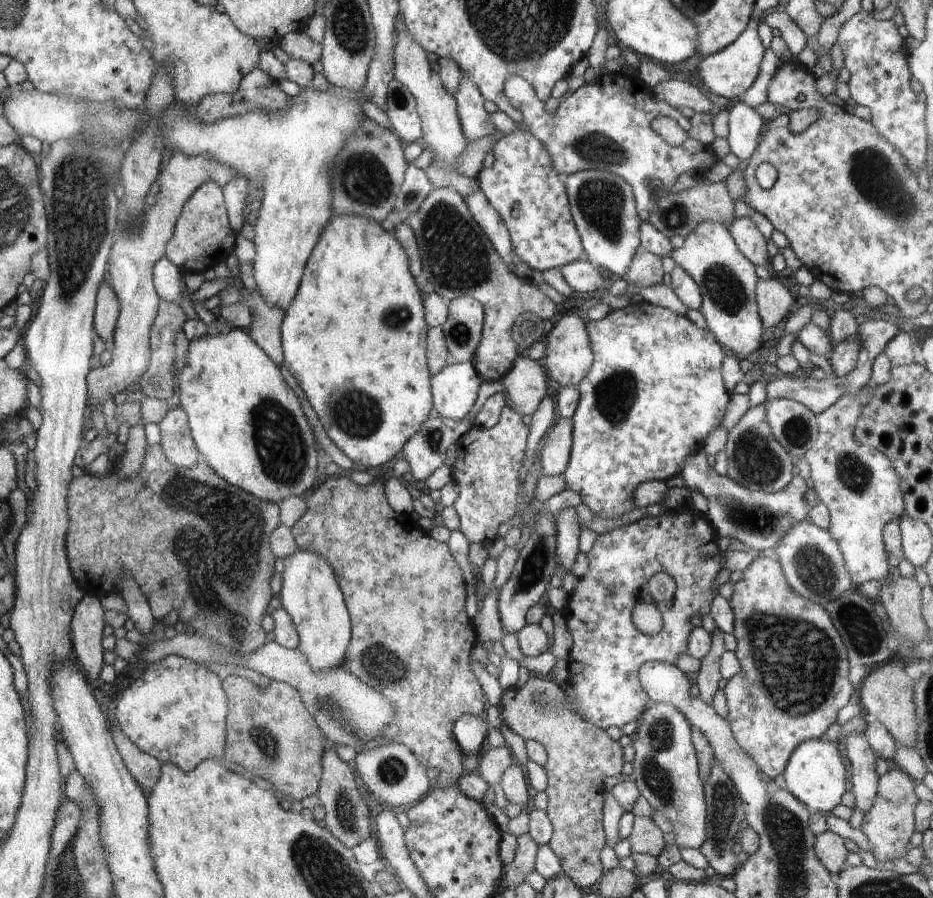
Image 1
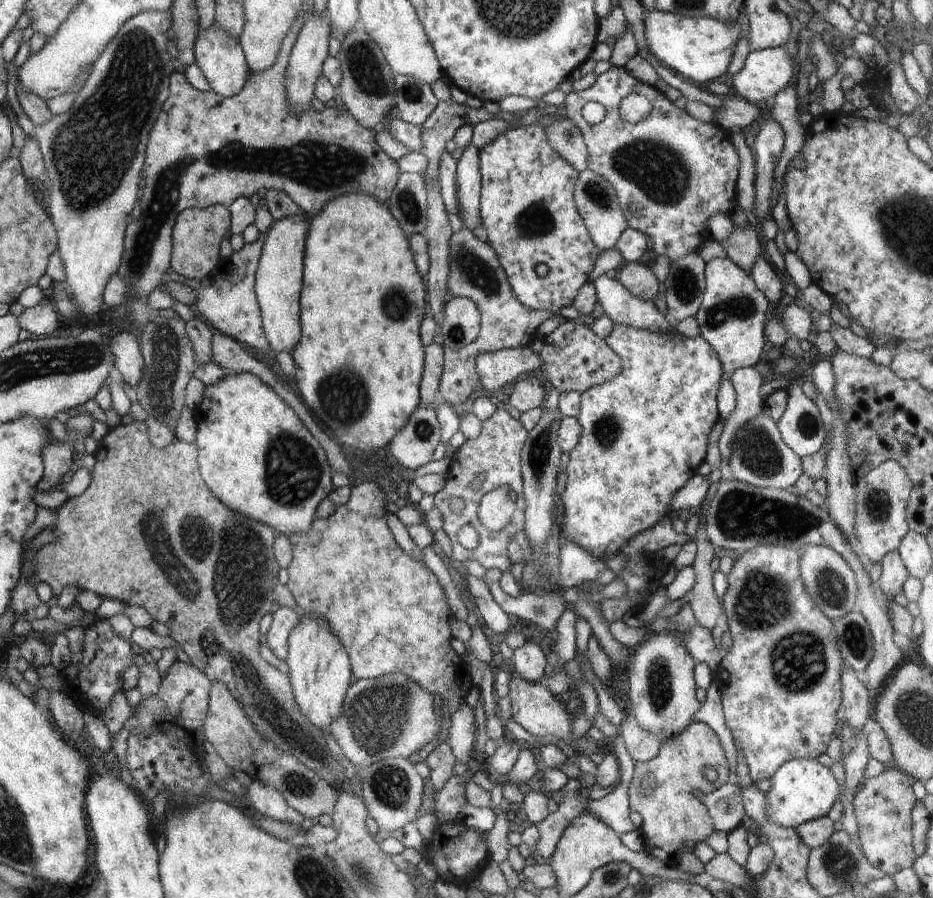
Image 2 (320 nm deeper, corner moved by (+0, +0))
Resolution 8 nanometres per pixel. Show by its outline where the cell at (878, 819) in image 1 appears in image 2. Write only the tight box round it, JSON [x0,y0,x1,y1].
[853,769,917,876]

